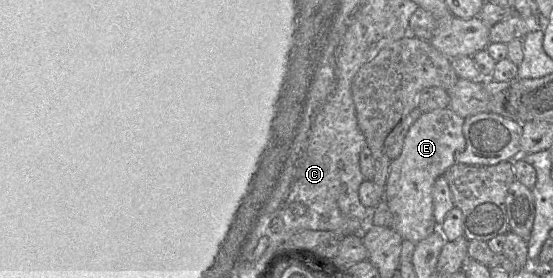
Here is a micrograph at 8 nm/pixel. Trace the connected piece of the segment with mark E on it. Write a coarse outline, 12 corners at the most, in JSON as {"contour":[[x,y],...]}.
{"contour":[[422,113],[391,161],[391,228],[417,244],[439,229],[436,179],[465,149],[464,119]]}

